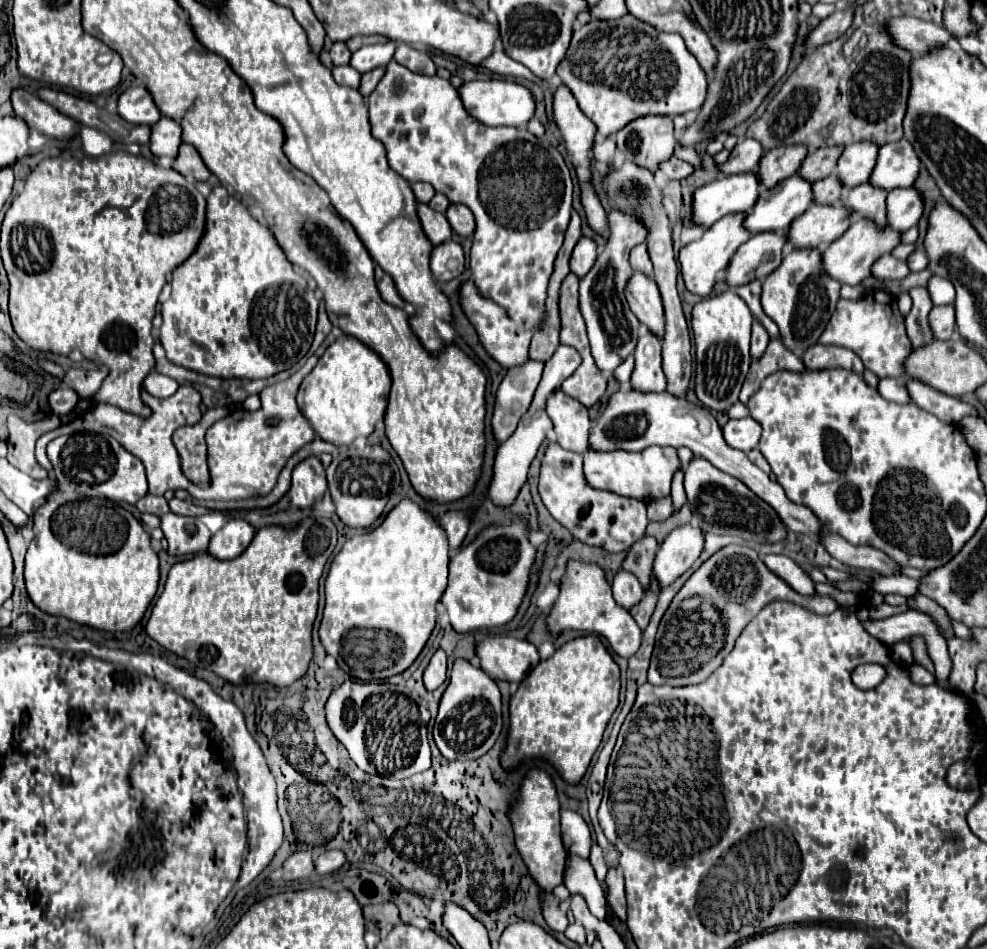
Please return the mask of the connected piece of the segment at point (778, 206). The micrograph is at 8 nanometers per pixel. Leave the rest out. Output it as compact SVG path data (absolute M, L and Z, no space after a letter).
M797 175L779 181L773 189L759 189L755 207L743 219L749 233L785 233L791 221L811 205L811 183Z

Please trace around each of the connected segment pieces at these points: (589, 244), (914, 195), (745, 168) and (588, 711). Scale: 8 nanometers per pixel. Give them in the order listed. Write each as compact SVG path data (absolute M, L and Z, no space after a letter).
M581 237L573 249L573 255L571 255L571 271L577 275L577 277L583 277L591 265L595 263L595 257L597 257L597 245L591 237Z
M913 187L909 189L895 189L887 195L887 225L903 233L917 225L919 217L923 213L923 201L919 191Z
M743 139L739 141L729 159L721 165L717 165L719 173L721 175L735 175L735 173L751 173L757 169L757 163L759 163L759 157L763 155L763 149L757 141L751 141L751 139Z
M597 635L567 641L553 657L539 661L511 697L511 733L501 757L503 767L513 769L523 757L545 757L551 759L551 765L567 783L575 785L585 775L603 731L619 705L619 689L619 665Z

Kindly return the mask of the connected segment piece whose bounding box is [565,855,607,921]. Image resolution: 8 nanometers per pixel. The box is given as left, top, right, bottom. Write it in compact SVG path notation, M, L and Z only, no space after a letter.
M577 855L567 857L567 873L565 873L565 887L571 893L579 893L585 897L589 911L599 919L605 921L607 909L605 909L605 897L601 891L599 881L595 879L593 867L587 859L581 859Z

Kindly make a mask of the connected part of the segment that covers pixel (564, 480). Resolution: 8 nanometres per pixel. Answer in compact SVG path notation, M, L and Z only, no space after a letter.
M549 443L541 461L539 493L549 513L563 527L567 527L575 539L587 545L601 547L609 553L621 553L627 551L645 533L645 503L587 485L583 475L583 457L579 453L567 453L557 443Z

